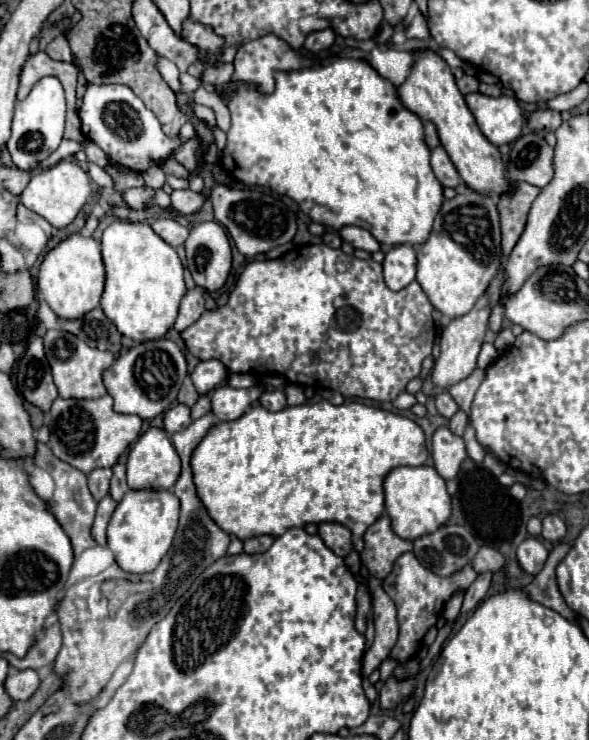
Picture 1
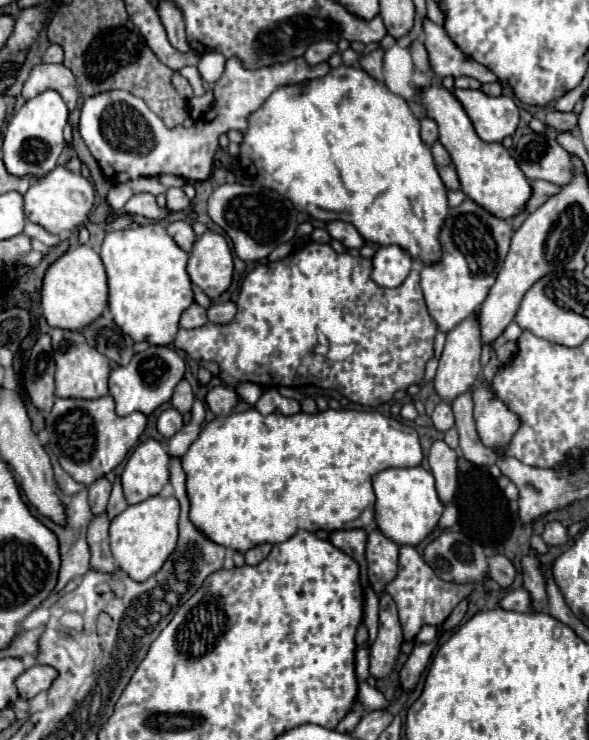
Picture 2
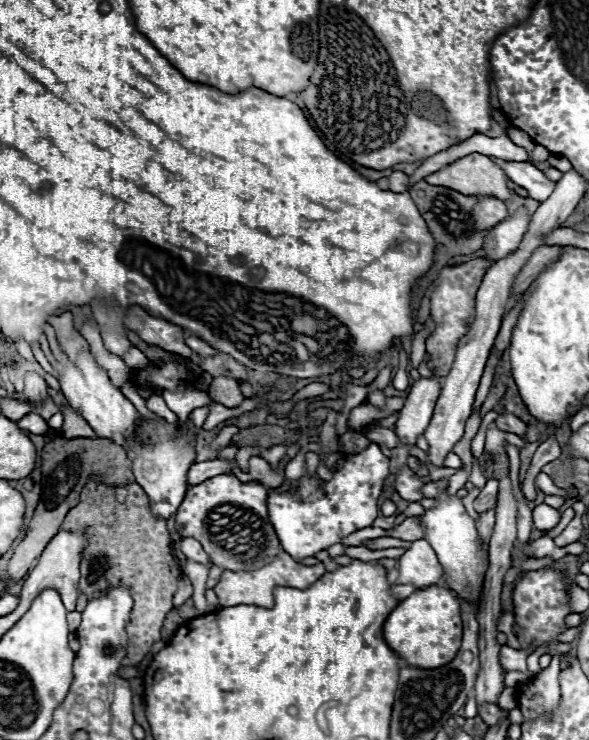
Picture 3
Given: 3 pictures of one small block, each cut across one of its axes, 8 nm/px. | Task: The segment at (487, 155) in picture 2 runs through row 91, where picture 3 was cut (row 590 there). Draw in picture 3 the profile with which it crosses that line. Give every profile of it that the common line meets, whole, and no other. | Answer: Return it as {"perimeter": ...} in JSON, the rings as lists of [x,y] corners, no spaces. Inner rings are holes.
{"perimeter":[[[428,586],[416,590],[412,596],[402,600],[384,624],[384,638],[388,646],[412,668],[434,670],[442,668],[454,660],[462,642],[462,620],[460,602],[456,594],[448,588]]]}

